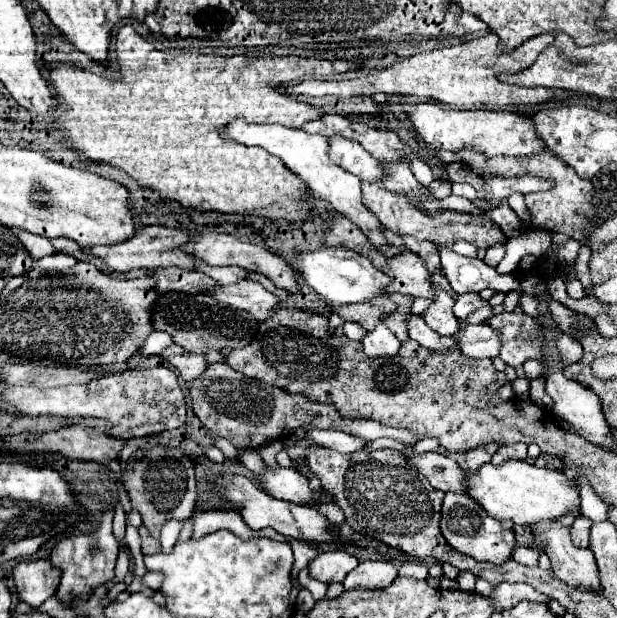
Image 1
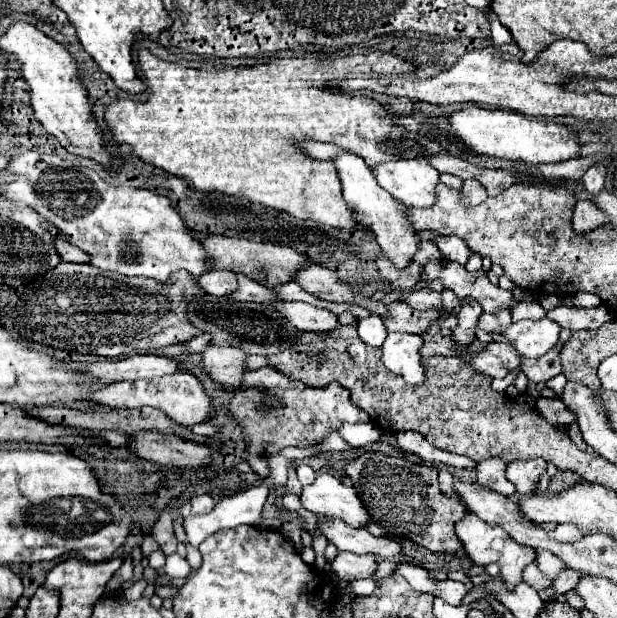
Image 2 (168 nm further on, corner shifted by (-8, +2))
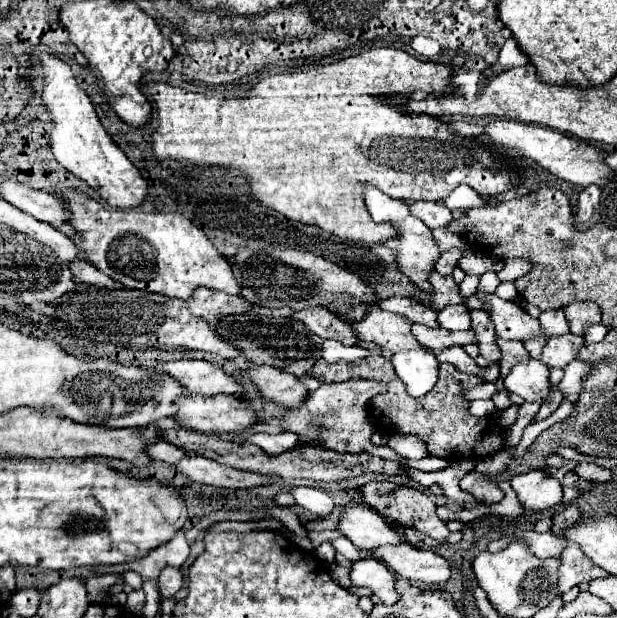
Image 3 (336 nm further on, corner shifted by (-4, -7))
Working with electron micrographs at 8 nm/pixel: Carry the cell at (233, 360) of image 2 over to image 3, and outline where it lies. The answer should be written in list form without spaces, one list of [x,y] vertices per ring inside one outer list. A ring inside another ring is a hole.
[[[254,366],[246,370],[246,374],[256,382],[266,400],[272,400],[292,410],[300,408],[310,394],[310,390],[300,382],[300,378],[284,370],[276,370],[270,366]]]

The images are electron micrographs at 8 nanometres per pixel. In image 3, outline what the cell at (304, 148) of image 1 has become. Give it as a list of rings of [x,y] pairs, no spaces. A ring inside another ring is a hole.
[[[368,186],[366,188],[366,206],[368,206],[368,212],[372,216],[374,222],[392,222],[394,228],[398,228],[400,236],[394,238],[394,252],[396,252],[396,262],[400,266],[400,270],[424,292],[428,292],[432,286],[428,282],[428,274],[434,270],[434,264],[436,260],[440,258],[440,248],[432,236],[432,230],[428,226],[424,226],[424,222],[420,222],[410,210],[408,206],[402,202],[402,200],[394,200],[390,198],[388,194],[376,190],[374,186]]]

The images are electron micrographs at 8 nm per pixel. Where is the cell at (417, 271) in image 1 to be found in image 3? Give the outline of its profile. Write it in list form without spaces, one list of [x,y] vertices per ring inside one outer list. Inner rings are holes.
[[[480,294],[490,304],[490,318],[496,326],[496,334],[504,340],[532,340],[538,336],[546,336],[540,328],[540,322],[534,320],[524,308],[516,302],[508,302],[498,298],[496,294]]]

